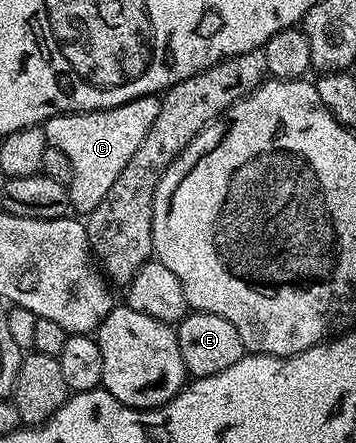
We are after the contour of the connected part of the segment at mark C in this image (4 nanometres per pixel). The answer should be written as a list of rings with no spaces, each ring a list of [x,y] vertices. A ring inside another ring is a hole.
[[[154,94],[134,98],[108,110],[86,110],[80,114],[58,114],[42,123],[47,144],[65,152],[73,164],[73,180],[69,187],[71,205],[80,215],[86,216],[105,200],[105,192],[113,188],[113,180],[121,176],[121,168],[133,160],[133,152],[141,148],[153,120],[157,120],[160,99]]]

